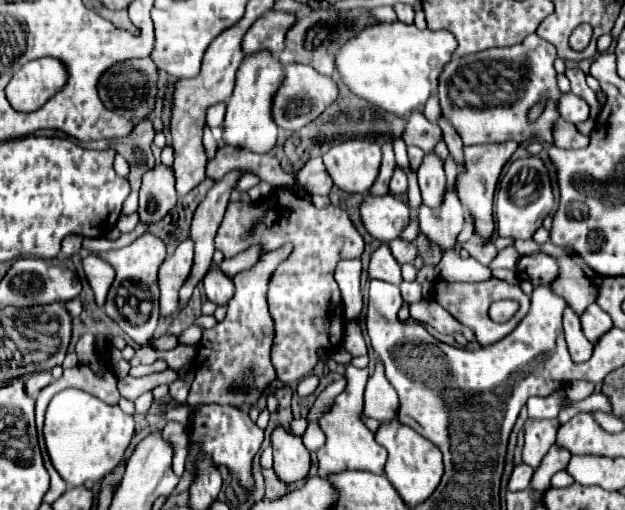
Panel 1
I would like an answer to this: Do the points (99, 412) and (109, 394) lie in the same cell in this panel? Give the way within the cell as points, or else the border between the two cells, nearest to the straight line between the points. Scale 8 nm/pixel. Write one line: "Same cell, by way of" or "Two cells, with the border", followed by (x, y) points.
Two cells, with the border (45, 417), (51, 399), (57, 393), (68, 388), (82, 389), (104, 401), (107, 405), (118, 405)

